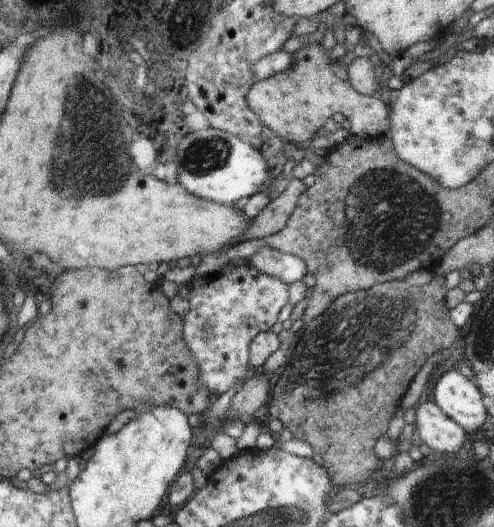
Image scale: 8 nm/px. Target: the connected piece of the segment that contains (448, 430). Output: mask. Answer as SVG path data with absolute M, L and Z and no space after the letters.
M426 401L416 405L415 415L416 435L419 435L421 441L426 443L431 449L435 449L438 455L455 453L467 440L466 431L450 417L443 413L443 410L433 401Z

